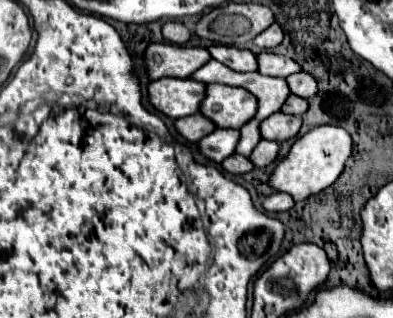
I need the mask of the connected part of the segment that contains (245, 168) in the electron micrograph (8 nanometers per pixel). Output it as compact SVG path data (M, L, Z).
M232 154L230 158L226 158L222 162L222 168L230 174L246 174L250 170L254 170L254 164L248 156L242 156L242 154Z

